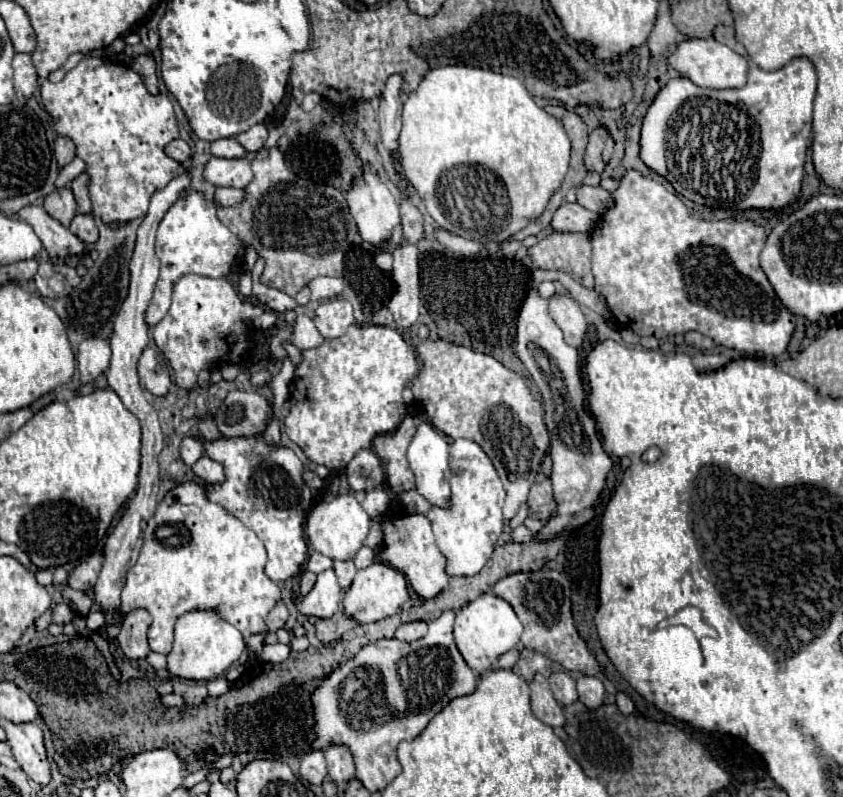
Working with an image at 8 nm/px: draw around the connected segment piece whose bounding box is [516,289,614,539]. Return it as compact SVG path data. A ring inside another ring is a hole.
M530 289L530 293L526 295L526 301L520 309L520 315L518 315L518 335L516 335L516 353L520 357L520 361L526 365L526 369L530 371L534 383L538 385L542 397L544 397L544 409L546 409L546 427L550 431L550 457L554 461L554 467L552 467L552 487L554 487L554 499L558 503L558 511L556 511L556 517L552 517L546 527L538 533L538 537L554 537L558 533L564 533L564 529L568 527L572 515L580 513L582 509L586 507L592 507L596 497L602 493L604 485L606 485L606 479L608 479L608 473L612 471L612 459L606 455L606 451L602 449L602 443L600 443L600 435L596 431L596 423L594 423L594 417L592 413L586 409L586 391L584 391L584 385L582 385L582 377L580 377L580 357L578 357L578 351L574 347L570 347L564 337L562 337L562 331L558 329L558 325L554 323L554 319L550 317L548 313L548 299L544 299L538 289Z

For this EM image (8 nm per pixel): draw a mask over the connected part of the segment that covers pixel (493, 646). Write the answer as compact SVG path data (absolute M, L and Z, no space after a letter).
M484 593L476 601L468 603L456 615L456 623L454 623L456 647L464 657L464 661L468 663L468 667L478 673L490 669L492 663L502 653L514 649L520 643L520 635L522 635L522 623L518 621L514 609L494 593Z

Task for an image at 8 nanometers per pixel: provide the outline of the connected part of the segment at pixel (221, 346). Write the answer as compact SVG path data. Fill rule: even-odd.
M182 275L172 289L172 305L166 317L152 329L154 343L170 361L174 381L180 389L196 387L196 375L202 369L214 371L224 363L238 363L250 347L252 319L260 317L266 307L254 299L246 299L228 279L212 279L202 275Z

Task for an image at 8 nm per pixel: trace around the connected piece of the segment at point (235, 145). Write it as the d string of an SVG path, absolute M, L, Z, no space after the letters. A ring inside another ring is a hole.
M228 137L228 139L218 139L212 143L212 155L234 159L234 157L244 157L246 151L234 137Z

